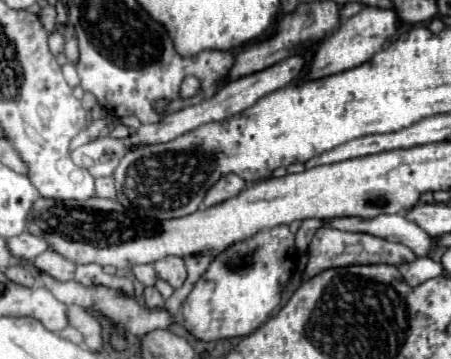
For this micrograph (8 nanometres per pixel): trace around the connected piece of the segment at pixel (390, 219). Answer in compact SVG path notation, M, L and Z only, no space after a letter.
M377 215L373 219L365 217L341 217L327 221L325 225L341 229L341 231L357 231L357 233L373 233L375 237L389 237L389 241L401 241L407 245L417 257L425 257L433 249L433 239L427 235L417 223L409 221L405 215Z

